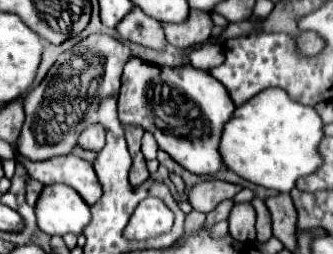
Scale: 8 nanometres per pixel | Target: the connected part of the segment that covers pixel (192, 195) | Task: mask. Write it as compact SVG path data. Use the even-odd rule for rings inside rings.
M209 179L209 181L199 181L197 185L193 185L187 193L187 199L193 209L197 209L201 213L209 213L221 201L235 197L239 191L241 191L239 185L219 181L219 179Z

